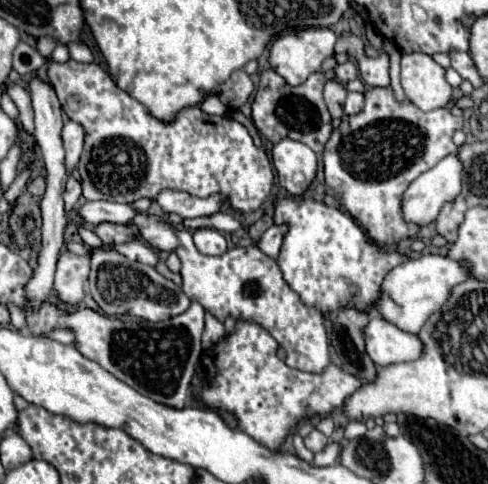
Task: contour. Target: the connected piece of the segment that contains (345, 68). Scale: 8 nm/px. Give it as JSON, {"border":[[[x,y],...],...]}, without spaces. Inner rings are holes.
{"border":[[[349,58],[345,64],[339,64],[339,66],[335,68],[335,76],[337,76],[337,80],[339,80],[341,84],[347,84],[347,82],[355,80],[355,78],[357,78],[357,64]]]}

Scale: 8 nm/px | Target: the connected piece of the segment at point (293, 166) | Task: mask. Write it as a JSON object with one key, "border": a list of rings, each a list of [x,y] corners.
{"border":[[[285,138],[273,144],[271,158],[277,170],[277,180],[289,194],[299,196],[309,188],[317,170],[317,156],[309,146]]]}

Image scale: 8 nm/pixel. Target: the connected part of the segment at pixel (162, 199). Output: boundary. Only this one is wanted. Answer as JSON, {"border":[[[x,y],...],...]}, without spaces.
{"border":[[[165,188],[157,194],[157,204],[167,214],[175,212],[181,218],[197,218],[197,216],[211,216],[211,214],[219,212],[223,206],[223,196],[213,194],[209,198],[199,198],[199,196],[191,196],[187,192],[181,192],[181,190]]]}

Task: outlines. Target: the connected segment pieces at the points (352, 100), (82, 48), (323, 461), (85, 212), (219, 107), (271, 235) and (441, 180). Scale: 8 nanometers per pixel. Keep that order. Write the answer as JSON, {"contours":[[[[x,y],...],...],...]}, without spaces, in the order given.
{"contours":[[[[349,92],[347,102],[345,102],[345,114],[359,114],[363,110],[365,96],[359,92]]],[[[69,44],[67,48],[69,48],[69,54],[71,54],[73,60],[85,62],[85,64],[93,62],[93,52],[85,44]]],[[[327,444],[321,452],[315,454],[315,460],[313,460],[313,466],[333,466],[337,464],[337,458],[339,458],[339,444]]],[[[87,200],[77,208],[77,214],[87,224],[101,224],[101,222],[115,222],[115,224],[129,224],[129,220],[137,214],[127,204],[117,202],[103,202],[103,200]]],[[[209,94],[203,102],[201,102],[201,110],[205,114],[211,114],[211,116],[223,116],[227,114],[227,108],[219,102],[219,98],[215,94]]],[[[271,226],[271,228],[265,230],[265,234],[255,242],[255,246],[257,246],[261,252],[265,252],[267,256],[277,258],[277,256],[279,256],[281,242],[283,242],[283,236],[285,236],[285,226]]],[[[457,154],[445,156],[431,170],[423,172],[405,190],[405,196],[403,196],[403,216],[405,216],[405,220],[415,222],[419,226],[435,222],[435,218],[439,216],[439,210],[443,208],[443,204],[453,202],[459,196],[459,192],[461,192],[461,176],[463,176],[463,164],[461,164],[461,160],[459,160]]]]}

